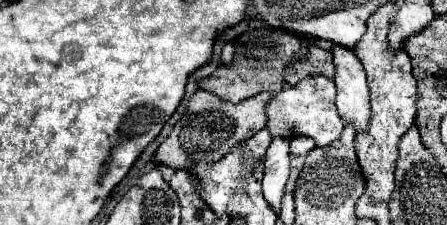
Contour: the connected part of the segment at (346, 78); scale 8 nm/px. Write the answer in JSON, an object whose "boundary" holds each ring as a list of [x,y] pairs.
{"boundary":[[[333,47],[333,61],[335,61],[335,85],[337,85],[337,113],[343,123],[353,125],[355,133],[365,133],[371,119],[371,105],[369,105],[369,87],[363,75],[363,65],[355,57],[353,51],[343,51],[341,47]]]}

